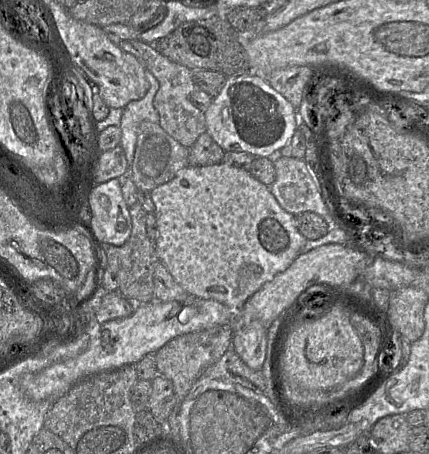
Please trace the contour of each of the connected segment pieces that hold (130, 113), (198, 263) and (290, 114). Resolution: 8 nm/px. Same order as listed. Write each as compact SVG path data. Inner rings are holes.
M145 69L145 76L149 82L149 89L146 95L140 100L129 102L123 108L120 121L121 140L119 145L122 147L127 160L127 171L122 175L124 177L131 177L133 157L137 142L137 128L139 124L143 121L159 123L159 115L154 108L153 100L160 85L153 74L147 69Z
M223 161L207 166L186 166L173 179L150 192L157 224L155 241L159 261L189 295L216 300L238 310L261 286L286 270L302 253L307 239L296 226L296 216L286 212L270 188L247 170Z
M256 73L227 77L220 93L204 112L206 132L224 150L247 152L255 157L269 157L274 160L280 157L280 150L289 142L298 129L299 118L296 108L279 92L270 86L265 77Z

